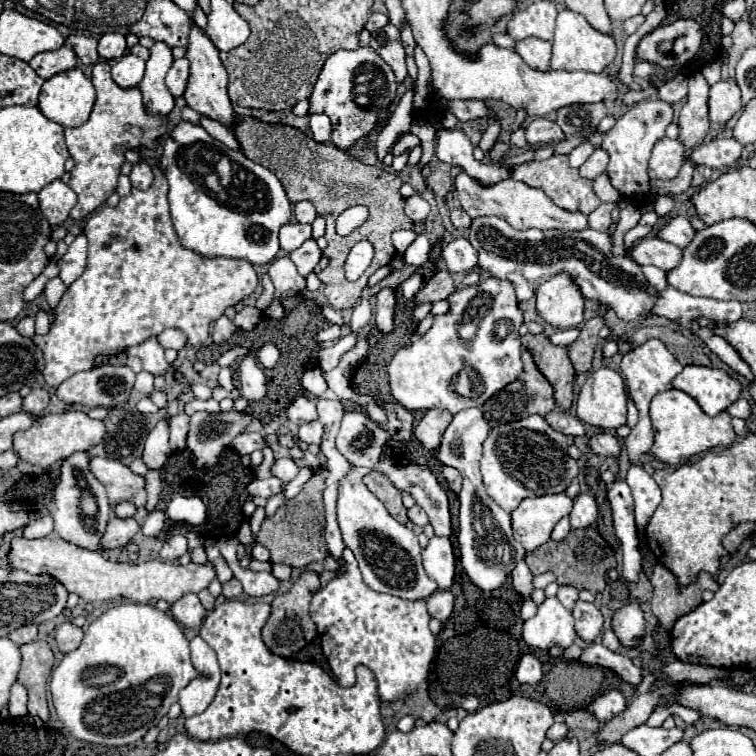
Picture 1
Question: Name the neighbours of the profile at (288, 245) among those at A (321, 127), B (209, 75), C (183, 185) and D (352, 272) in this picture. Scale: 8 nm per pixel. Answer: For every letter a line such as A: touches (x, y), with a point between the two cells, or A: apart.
A: apart
B: apart
C: touches (278, 233)
D: apart

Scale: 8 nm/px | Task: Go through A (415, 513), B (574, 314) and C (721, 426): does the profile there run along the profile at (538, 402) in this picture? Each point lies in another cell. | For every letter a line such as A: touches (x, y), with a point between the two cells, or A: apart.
A: apart
B: apart
C: apart

